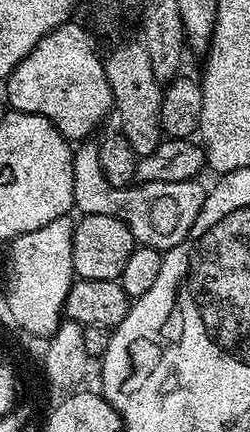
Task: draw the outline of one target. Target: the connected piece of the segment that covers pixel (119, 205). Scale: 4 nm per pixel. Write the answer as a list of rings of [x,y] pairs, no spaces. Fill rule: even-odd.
[[[83,142],[73,152],[73,202],[84,216],[105,214],[123,220],[133,234],[136,245],[156,248],[165,253],[181,242],[193,230],[201,206],[205,206],[208,194],[198,179],[186,180],[183,184],[157,184],[154,186],[128,186],[114,188],[101,170],[99,146],[95,142]]]

